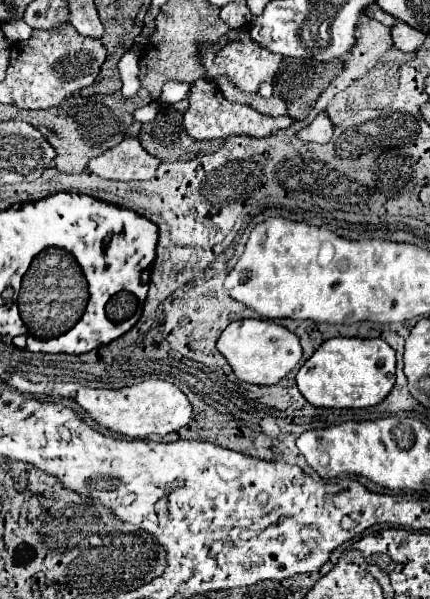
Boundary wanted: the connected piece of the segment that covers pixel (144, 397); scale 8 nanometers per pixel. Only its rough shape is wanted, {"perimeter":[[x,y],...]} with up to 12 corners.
{"perimeter":[[159,379],[123,389],[69,383],[95,423],[129,439],[167,435],[193,415]]}

